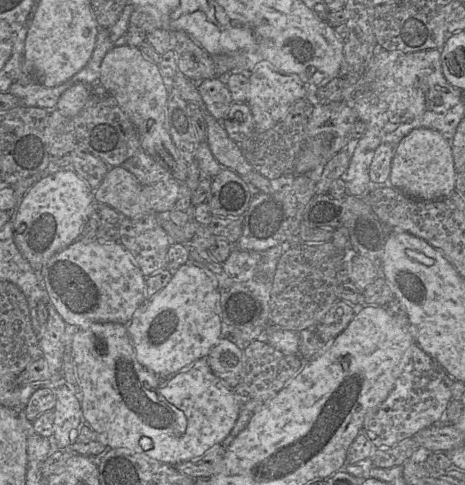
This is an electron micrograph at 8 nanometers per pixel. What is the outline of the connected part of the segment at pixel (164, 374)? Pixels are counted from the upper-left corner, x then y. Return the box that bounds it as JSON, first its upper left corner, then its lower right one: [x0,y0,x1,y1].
[126,262,221,380]

